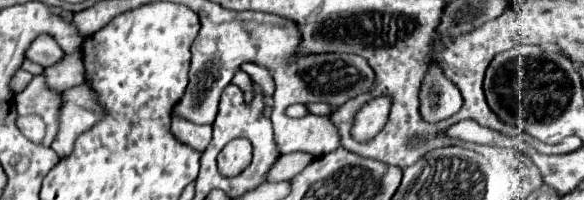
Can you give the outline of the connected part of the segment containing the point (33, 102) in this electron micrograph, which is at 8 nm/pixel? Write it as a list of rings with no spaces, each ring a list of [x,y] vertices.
[[[36,75],[30,85],[16,95],[16,107],[20,115],[40,115],[46,123],[44,147],[50,147],[58,133],[58,117],[62,109],[62,95],[46,85],[44,75]]]

